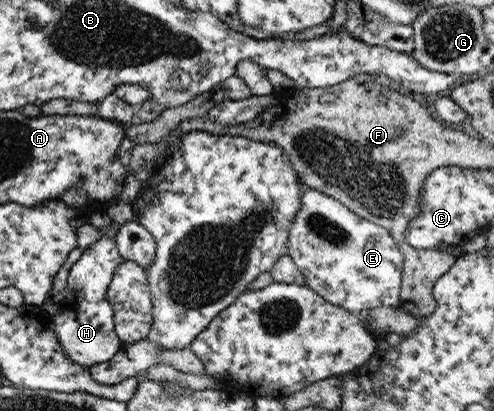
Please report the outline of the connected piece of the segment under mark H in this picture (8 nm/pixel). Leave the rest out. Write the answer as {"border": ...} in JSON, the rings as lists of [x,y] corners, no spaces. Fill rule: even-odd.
{"border":[[[104,237],[83,249],[81,258],[71,267],[61,311],[52,317],[52,329],[57,334],[65,356],[71,362],[91,367],[107,362],[119,352],[123,342],[114,329],[114,311],[107,299],[107,288],[115,269],[124,261],[119,254],[115,237]]]}

